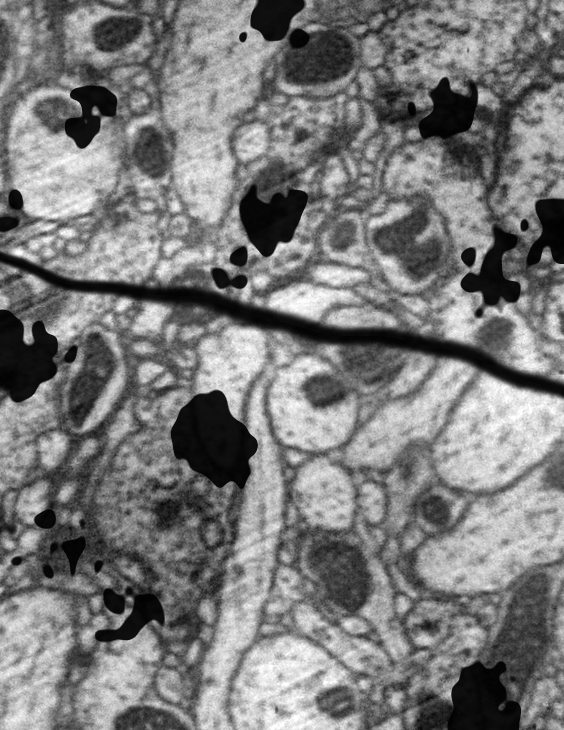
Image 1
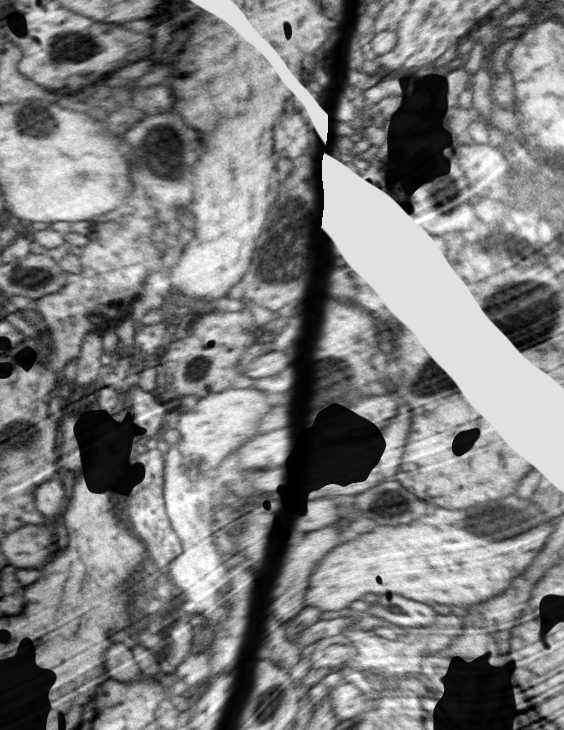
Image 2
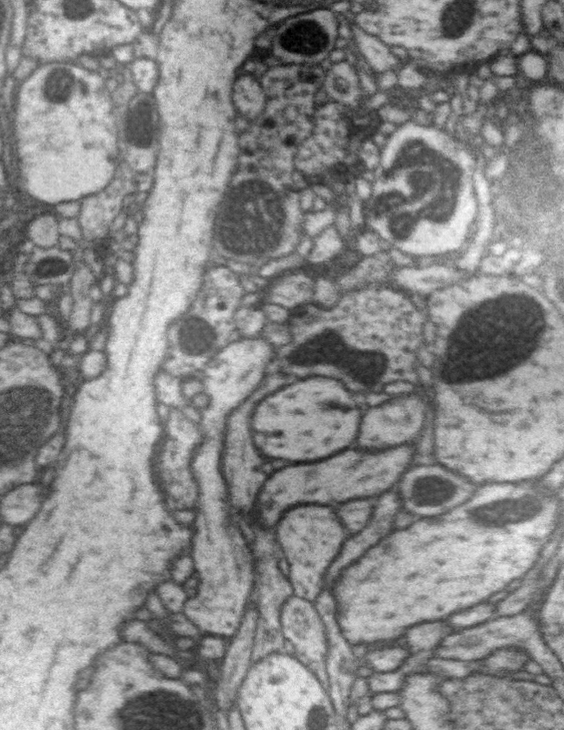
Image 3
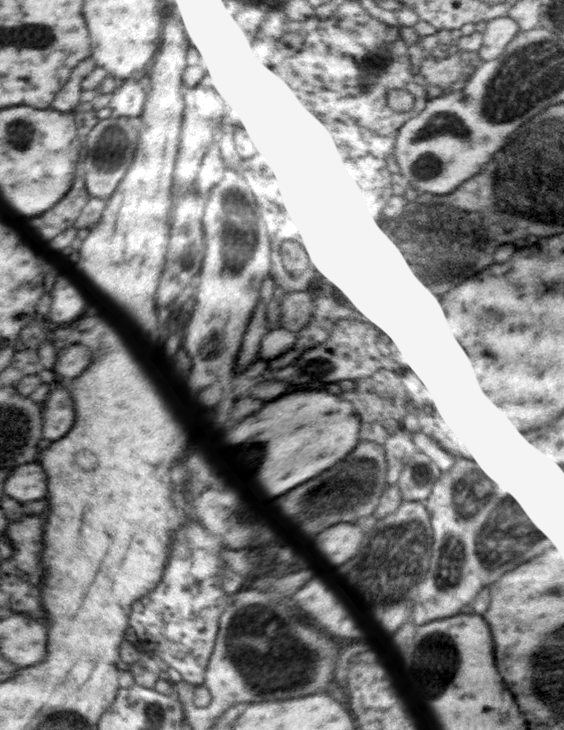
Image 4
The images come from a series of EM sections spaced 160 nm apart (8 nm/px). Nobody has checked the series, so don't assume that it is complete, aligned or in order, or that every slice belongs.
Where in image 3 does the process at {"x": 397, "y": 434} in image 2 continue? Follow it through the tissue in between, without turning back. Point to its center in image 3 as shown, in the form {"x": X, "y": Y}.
{"x": 355, "y": 474}

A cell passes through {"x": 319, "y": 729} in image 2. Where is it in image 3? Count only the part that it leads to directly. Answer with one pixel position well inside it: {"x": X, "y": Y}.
{"x": 367, "y": 728}

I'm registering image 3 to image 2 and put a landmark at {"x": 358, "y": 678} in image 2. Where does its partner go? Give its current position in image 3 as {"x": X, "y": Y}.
{"x": 396, "y": 720}

